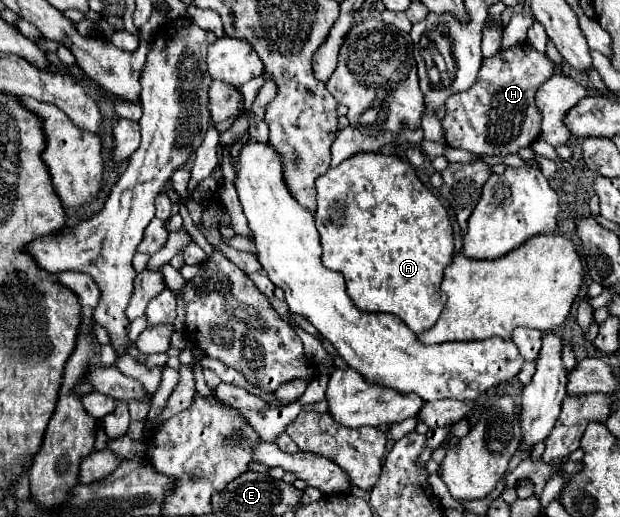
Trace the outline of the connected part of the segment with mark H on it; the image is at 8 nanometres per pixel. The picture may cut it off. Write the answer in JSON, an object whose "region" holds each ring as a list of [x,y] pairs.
{"region":[[[527,43],[499,51],[483,59],[477,81],[463,93],[451,95],[443,117],[445,141],[449,147],[467,149],[477,155],[509,155],[521,147],[529,147],[539,137],[539,111],[535,107],[535,91],[553,75],[553,63],[545,53],[535,51]]]}

